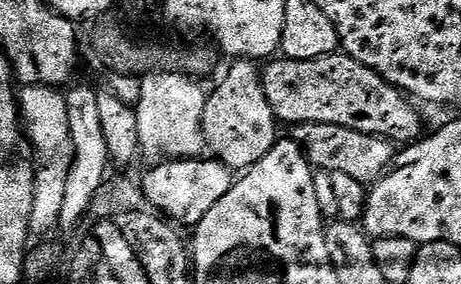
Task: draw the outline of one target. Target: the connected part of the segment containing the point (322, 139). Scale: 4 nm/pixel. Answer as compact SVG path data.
M325 122L296 124L290 129L289 136L290 139L298 142L303 153L316 169L348 176L354 180L374 182L384 175L397 160L397 148L392 141L384 136L361 134L345 126L333 126Z

